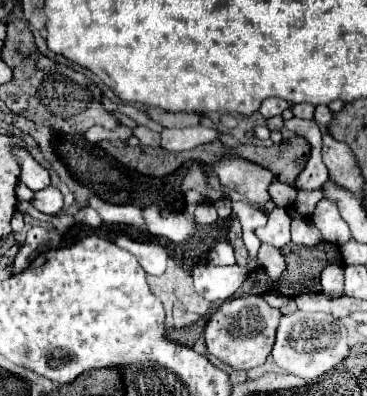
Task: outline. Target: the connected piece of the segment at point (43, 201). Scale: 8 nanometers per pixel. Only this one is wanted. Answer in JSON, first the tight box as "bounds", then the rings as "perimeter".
{"bounds":[32,186,64,216],"perimeter":[[[48,186],[44,190],[38,190],[34,194],[32,206],[38,212],[44,212],[44,214],[50,214],[50,216],[58,216],[62,212],[62,206],[64,206],[62,192],[58,188],[54,188],[54,186]]]}

